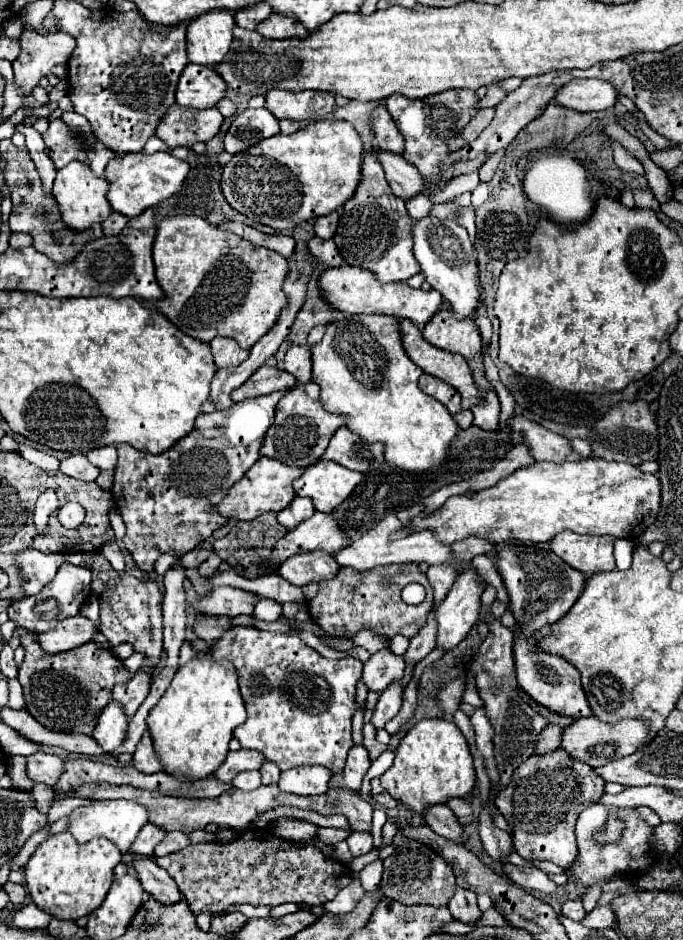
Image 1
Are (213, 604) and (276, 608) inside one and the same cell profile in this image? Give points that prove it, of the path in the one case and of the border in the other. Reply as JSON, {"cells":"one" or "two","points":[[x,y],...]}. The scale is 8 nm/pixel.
{"cells":"two","points":[[252,617],[255,606],[258,604],[258,601],[260,601],[261,598]]}

